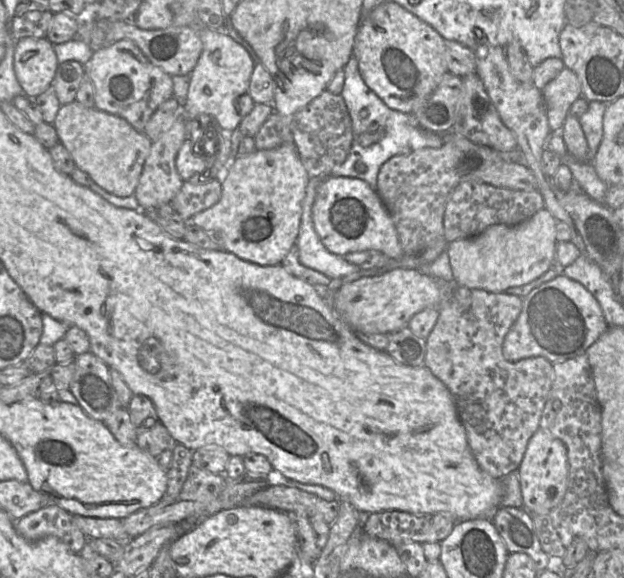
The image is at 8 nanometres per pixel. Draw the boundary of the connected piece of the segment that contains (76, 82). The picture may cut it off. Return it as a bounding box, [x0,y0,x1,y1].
[52,61,86,105]

